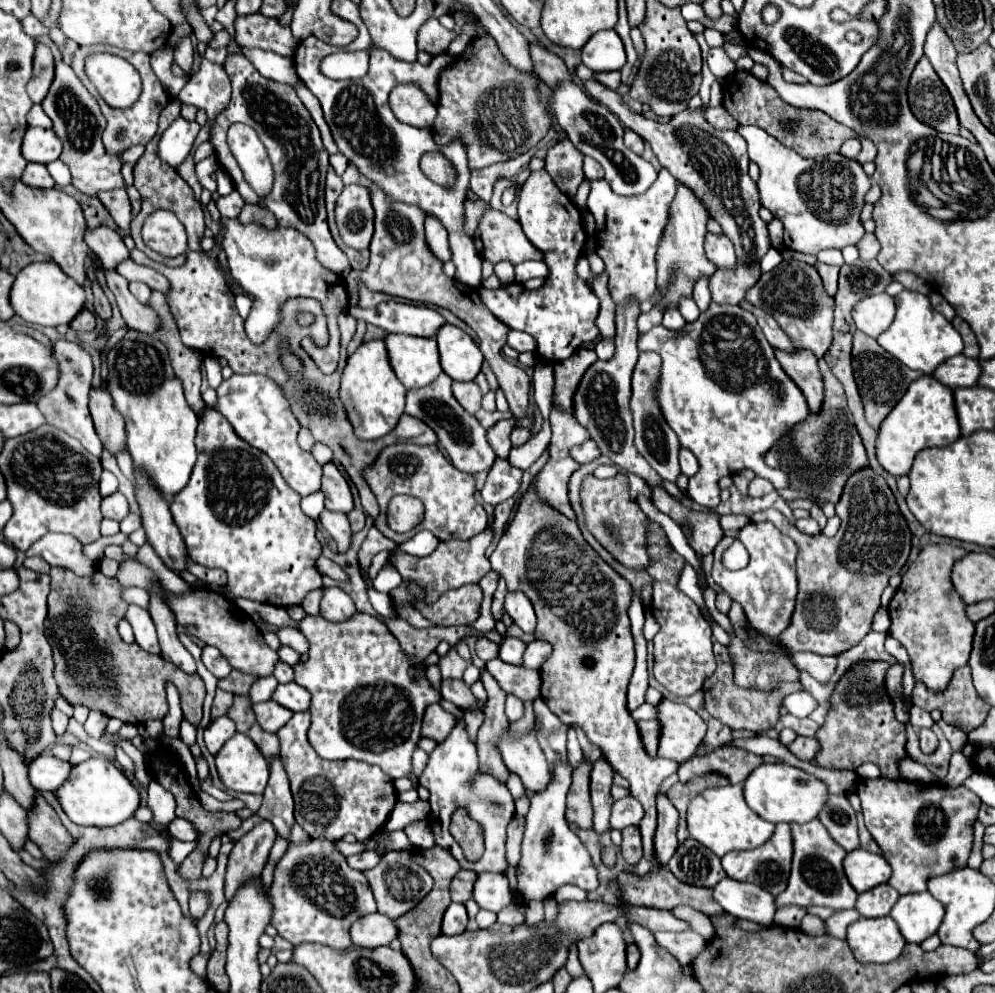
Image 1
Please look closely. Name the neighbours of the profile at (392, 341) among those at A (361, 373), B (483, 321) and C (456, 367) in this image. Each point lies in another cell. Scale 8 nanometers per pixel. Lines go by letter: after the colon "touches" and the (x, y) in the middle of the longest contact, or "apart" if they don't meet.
A: touches (391, 367)
B: apart
C: touches (438, 354)

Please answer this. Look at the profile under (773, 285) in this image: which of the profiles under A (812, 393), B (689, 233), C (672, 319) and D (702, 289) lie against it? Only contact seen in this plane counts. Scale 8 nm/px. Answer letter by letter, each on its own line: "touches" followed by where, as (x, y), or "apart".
A: touches (808, 349)
B: apart
C: apart
D: apart

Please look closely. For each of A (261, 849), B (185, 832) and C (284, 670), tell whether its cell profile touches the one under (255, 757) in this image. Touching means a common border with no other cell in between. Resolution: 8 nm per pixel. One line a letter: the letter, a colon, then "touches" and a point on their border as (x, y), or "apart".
A: apart
B: apart
C: apart

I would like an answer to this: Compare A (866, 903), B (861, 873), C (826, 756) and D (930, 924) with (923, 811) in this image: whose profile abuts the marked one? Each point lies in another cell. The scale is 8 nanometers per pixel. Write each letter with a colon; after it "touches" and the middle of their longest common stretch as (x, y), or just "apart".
A: touches (894, 888)
B: touches (889, 866)
C: touches (890, 778)
D: touches (914, 892)

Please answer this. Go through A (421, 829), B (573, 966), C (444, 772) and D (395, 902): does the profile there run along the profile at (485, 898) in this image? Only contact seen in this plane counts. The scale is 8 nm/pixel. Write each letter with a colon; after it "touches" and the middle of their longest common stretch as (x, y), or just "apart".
A: apart
B: apart
C: touches (493, 872)
D: apart

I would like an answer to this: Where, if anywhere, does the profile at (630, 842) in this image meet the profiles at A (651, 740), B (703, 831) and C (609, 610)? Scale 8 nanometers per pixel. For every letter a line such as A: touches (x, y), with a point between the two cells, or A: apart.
A: apart
B: apart
C: touches (641, 840)

